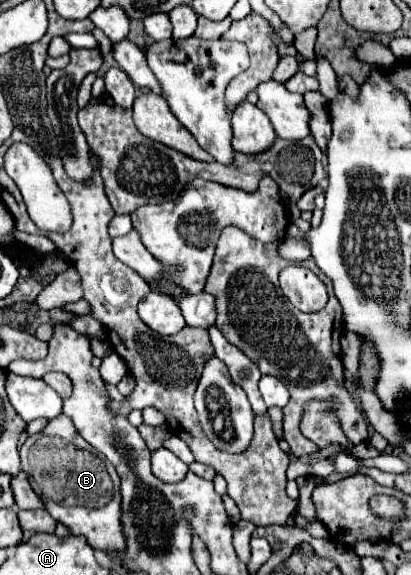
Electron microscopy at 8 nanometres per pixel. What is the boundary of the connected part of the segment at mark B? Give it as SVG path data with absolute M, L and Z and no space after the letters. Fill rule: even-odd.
M65 414L49 422L39 434L27 438L19 452L21 470L27 470L33 490L57 522L63 522L71 534L85 536L95 550L111 554L125 552L127 536L121 524L119 478L117 474L113 478L113 466L109 470L107 458L77 434L73 422ZM43 436L55 436L61 440L43 440Z

